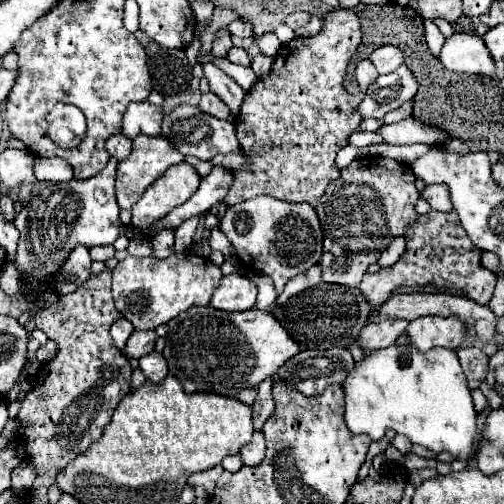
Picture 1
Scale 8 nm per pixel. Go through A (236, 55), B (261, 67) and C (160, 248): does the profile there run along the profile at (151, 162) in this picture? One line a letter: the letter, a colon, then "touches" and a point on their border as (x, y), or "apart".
A: apart
B: apart
C: apart

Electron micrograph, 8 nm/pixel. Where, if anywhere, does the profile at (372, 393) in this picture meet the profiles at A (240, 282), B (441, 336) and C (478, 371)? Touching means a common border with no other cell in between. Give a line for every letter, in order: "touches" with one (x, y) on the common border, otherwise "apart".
A: apart
B: touches (431, 348)
C: touches (463, 372)

